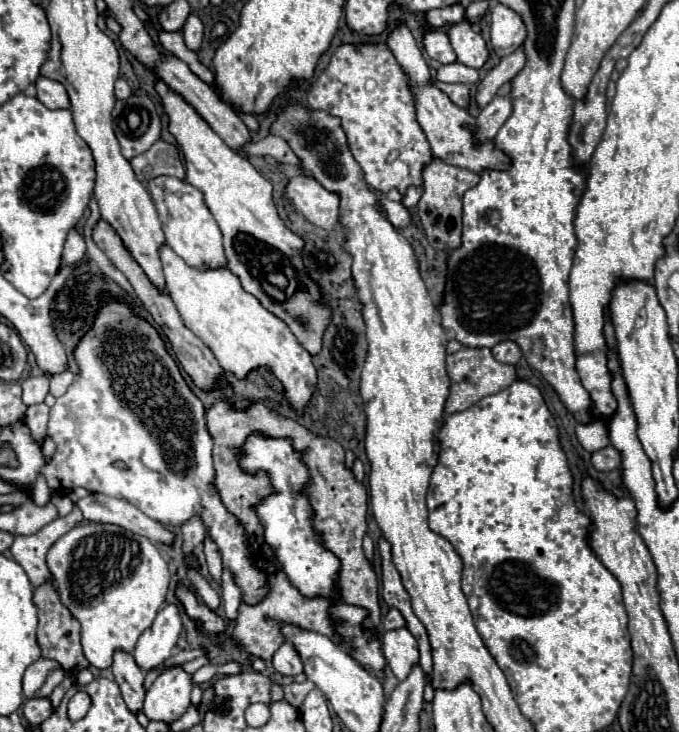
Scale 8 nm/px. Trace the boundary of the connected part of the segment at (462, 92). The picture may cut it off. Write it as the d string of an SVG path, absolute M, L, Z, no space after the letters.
M433 80L433 84L443 90L453 104L457 104L459 108L469 108L469 86L465 84L443 84L443 82L437 82Z

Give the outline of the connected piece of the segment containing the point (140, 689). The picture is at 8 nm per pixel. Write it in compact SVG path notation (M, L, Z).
M115 654L113 658L113 676L121 688L123 700L127 708L137 714L143 708L143 698L145 698L145 686L143 686L143 672L135 664L131 654Z

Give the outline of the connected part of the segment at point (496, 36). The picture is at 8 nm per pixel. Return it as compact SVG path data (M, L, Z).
M497 4L491 10L491 44L493 50L503 58L515 52L527 38L523 18L511 8Z

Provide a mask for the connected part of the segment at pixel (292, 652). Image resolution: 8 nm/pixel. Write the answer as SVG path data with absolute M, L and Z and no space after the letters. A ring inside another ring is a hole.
M285 642L275 652L273 666L275 666L275 670L279 670L281 674L287 674L287 676L297 676L299 672L303 672L303 662L299 658L299 652L295 650L295 646L291 642Z

